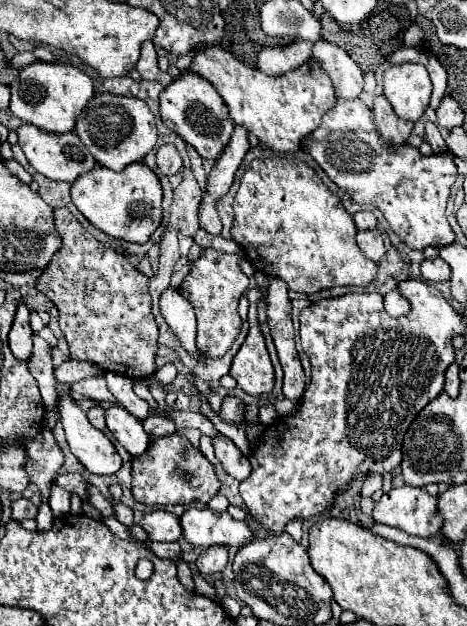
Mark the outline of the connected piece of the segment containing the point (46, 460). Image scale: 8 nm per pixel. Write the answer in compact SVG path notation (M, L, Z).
M43 429L35 439L23 443L29 451L29 461L25 465L27 475L31 483L35 483L41 489L41 495L45 495L47 499L51 491L51 481L55 479L57 469L63 463L63 453L49 429Z

